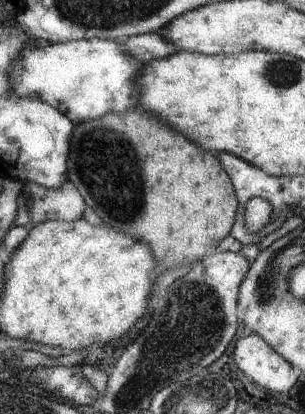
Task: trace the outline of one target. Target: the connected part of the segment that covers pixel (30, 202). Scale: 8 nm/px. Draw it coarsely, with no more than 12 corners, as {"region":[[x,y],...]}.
{"region":[[70,181],[23,187],[28,228],[83,219],[86,203]]}

